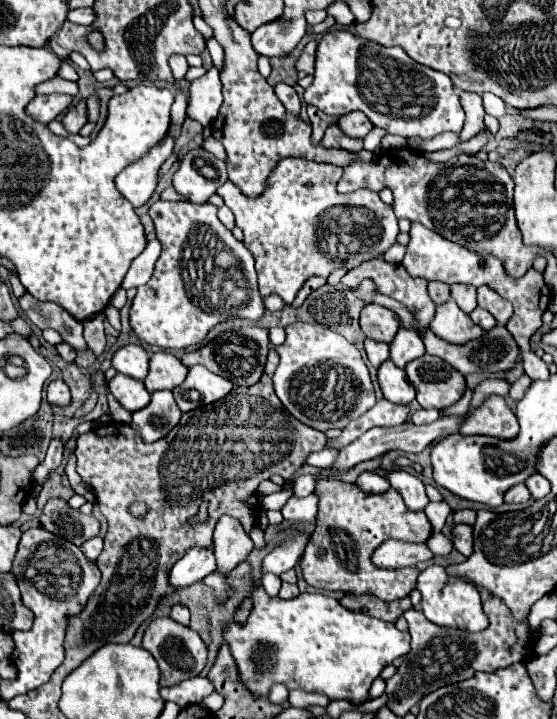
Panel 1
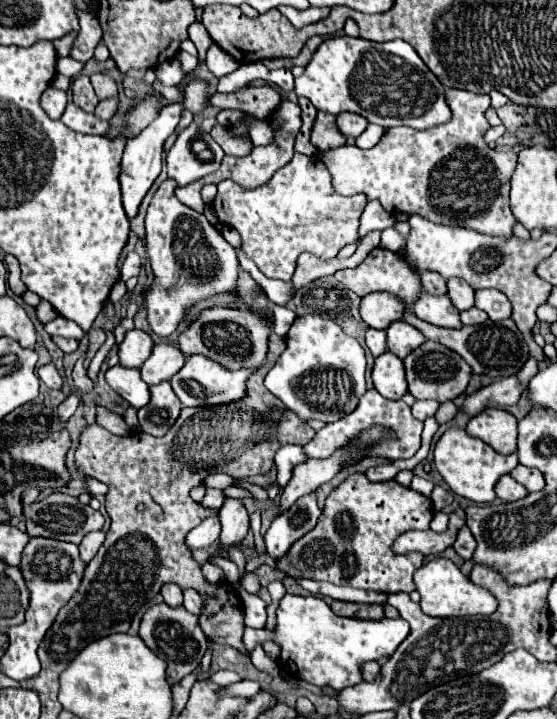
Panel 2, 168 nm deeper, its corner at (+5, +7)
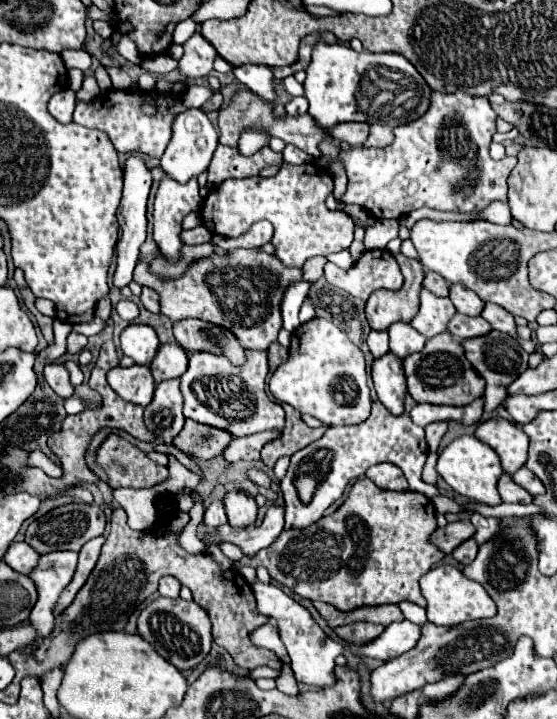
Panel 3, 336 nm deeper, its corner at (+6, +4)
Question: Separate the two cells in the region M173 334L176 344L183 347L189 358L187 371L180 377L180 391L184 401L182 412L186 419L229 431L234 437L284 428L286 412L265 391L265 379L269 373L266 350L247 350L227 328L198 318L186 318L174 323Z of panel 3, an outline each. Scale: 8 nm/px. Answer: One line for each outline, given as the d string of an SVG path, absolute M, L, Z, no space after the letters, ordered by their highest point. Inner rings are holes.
M186 318L174 323L176 344L182 346L187 355L195 352L210 352L227 357L234 365L243 365L247 349L233 332L218 324L198 318Z
M248 349L243 365L234 365L227 357L210 352L195 352L188 355L188 358L187 371L180 377L180 391L184 401L182 412L186 419L229 431L234 437L248 436L267 430L278 431L284 428L286 412L265 391L265 379L269 373L266 350Z

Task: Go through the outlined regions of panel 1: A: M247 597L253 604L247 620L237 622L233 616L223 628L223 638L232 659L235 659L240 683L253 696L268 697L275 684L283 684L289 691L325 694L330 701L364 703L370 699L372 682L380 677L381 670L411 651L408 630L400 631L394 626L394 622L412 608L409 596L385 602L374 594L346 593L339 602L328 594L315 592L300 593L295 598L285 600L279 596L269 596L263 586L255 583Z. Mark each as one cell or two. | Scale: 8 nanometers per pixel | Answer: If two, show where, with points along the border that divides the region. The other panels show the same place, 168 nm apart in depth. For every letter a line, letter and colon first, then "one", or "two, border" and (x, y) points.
A: two, border (339, 602), (350, 609), (364, 611), (384, 621), (393, 623)

